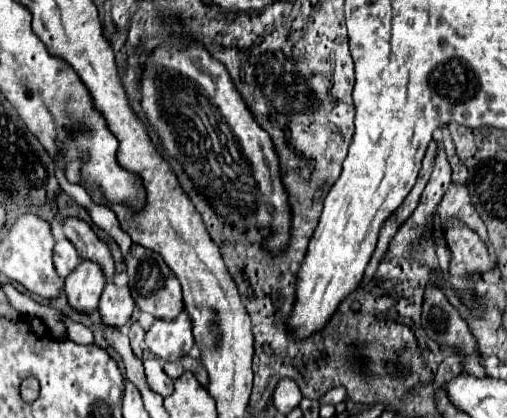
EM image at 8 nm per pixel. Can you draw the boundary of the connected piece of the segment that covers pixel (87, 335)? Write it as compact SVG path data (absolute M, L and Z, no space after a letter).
M67 317L65 319L65 325L67 327L67 335L70 340L77 344L88 345L94 342L94 336L92 331L85 326L86 328L75 328L74 324L81 323L75 322Z

